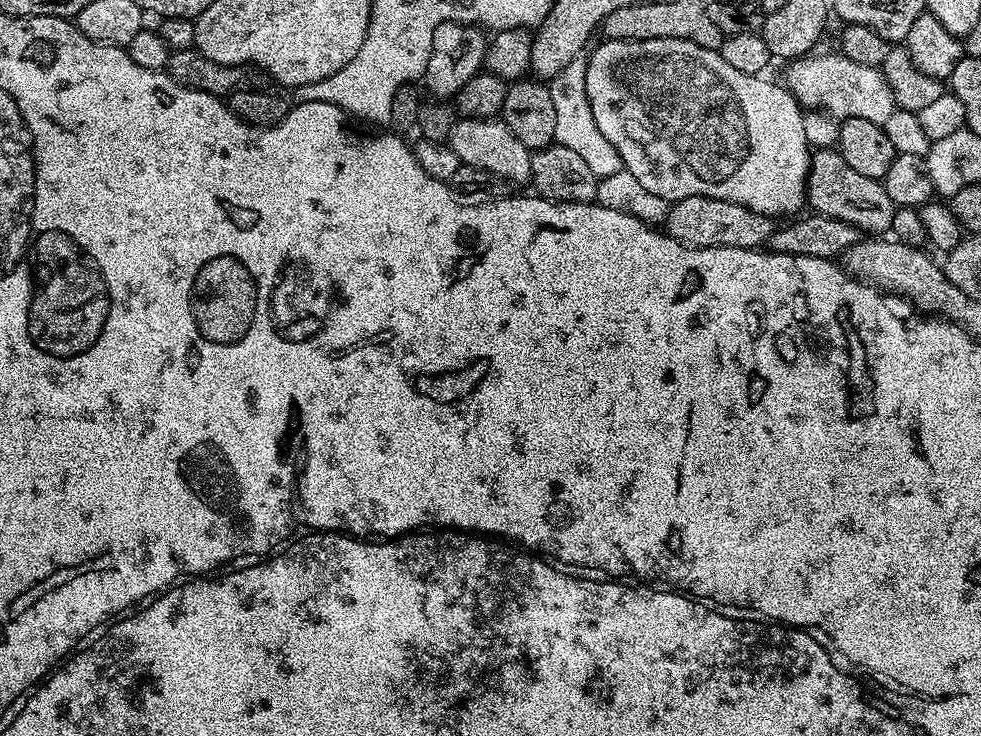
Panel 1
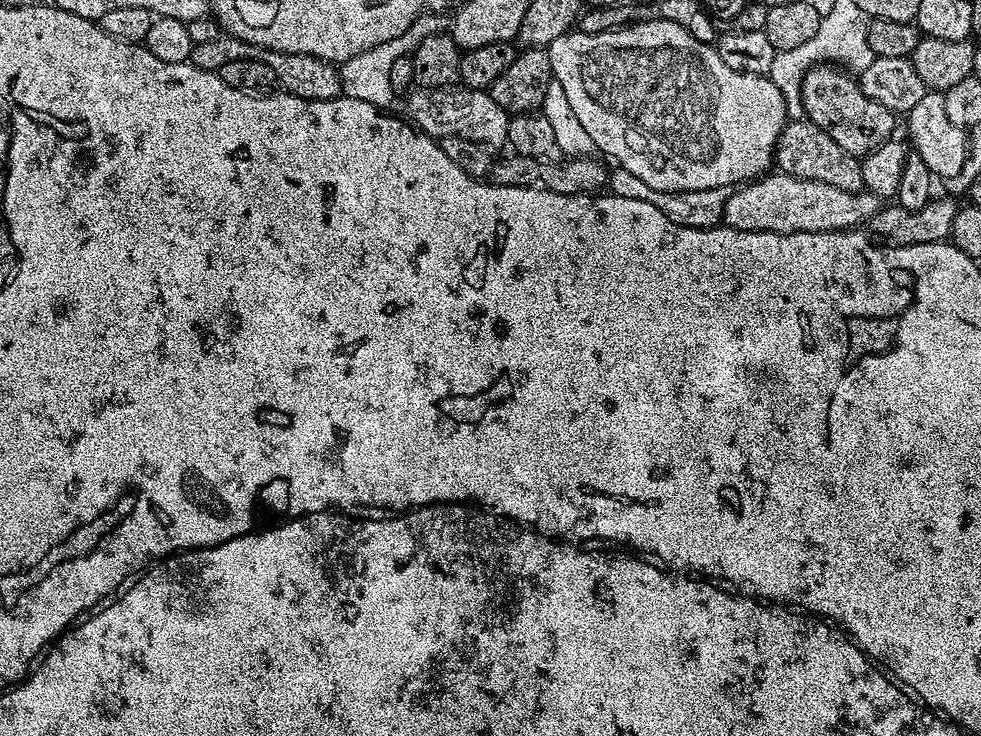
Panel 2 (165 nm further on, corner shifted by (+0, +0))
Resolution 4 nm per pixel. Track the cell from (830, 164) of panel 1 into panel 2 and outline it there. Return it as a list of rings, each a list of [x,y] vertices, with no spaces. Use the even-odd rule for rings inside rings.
[[[807,118],[789,119],[785,123],[776,143],[774,164],[779,171],[789,172],[794,178],[830,182],[830,186],[842,186],[842,190],[851,192],[859,192],[864,188],[861,161],[842,150],[842,146],[838,146],[838,142],[834,142],[834,138],[826,134],[826,130]]]

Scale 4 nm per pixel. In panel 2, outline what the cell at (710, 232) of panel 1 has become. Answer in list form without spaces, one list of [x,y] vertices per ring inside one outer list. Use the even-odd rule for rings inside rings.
[[[776,170],[737,187],[724,207],[723,223],[734,230],[751,232],[843,232],[859,229],[881,207],[881,197],[870,191],[842,190],[842,186],[830,186],[830,182],[794,178],[789,172]]]

